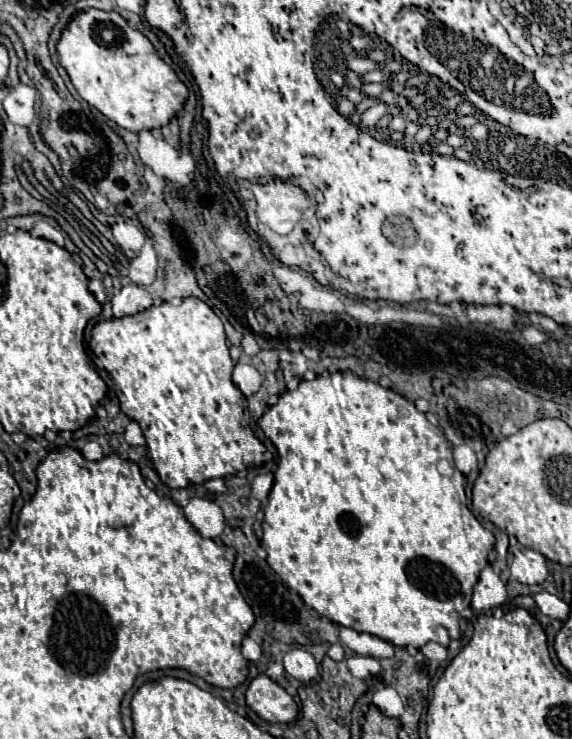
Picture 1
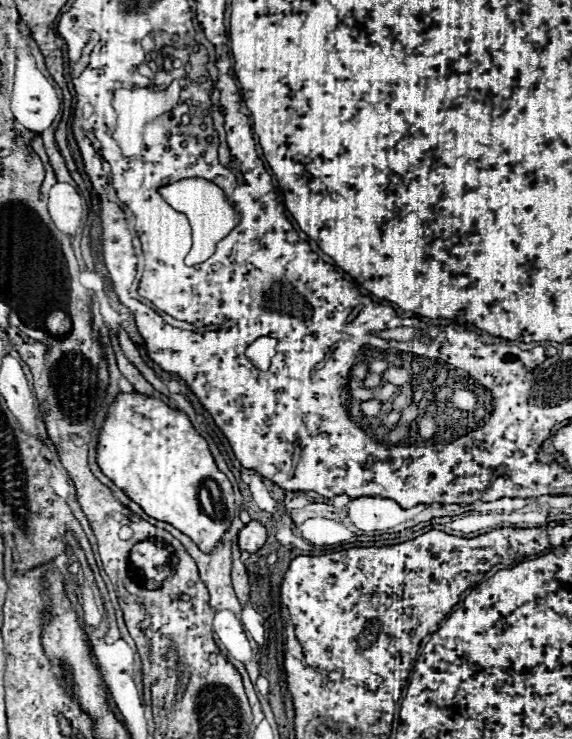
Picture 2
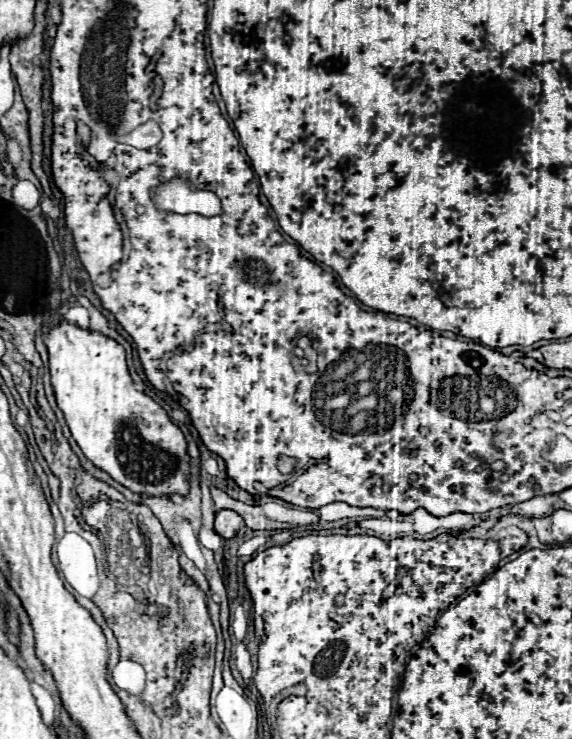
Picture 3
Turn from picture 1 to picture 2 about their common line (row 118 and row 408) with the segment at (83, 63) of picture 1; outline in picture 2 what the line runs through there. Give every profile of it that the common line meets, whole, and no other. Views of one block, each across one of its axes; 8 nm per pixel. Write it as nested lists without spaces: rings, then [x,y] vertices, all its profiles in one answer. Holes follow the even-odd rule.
[[[118,394],[110,406],[104,426],[98,436],[98,466],[100,470],[120,486],[130,500],[134,500],[142,510],[162,522],[172,524],[184,532],[202,552],[214,552],[222,542],[230,520],[238,518],[238,506],[234,500],[230,480],[216,468],[214,458],[208,450],[208,442],[194,430],[188,416],[168,408],[162,400],[142,394]]]

